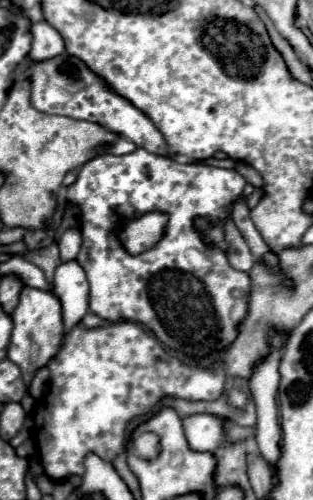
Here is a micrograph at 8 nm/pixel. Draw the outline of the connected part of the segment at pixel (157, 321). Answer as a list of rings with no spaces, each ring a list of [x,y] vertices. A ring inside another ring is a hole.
[[[137,149],[129,155],[99,155],[87,161],[77,181],[67,187],[67,199],[81,207],[83,223],[81,235],[83,245],[77,255],[77,263],[87,273],[89,281],[89,309],[107,321],[135,321],[149,327],[161,343],[167,347],[187,353],[191,357],[201,359],[211,351],[225,349],[237,337],[237,327],[247,313],[247,299],[251,289],[251,279],[247,273],[233,269],[227,261],[227,255],[217,249],[209,249],[193,229],[195,217],[211,217],[225,219],[229,215],[229,207],[235,199],[243,195],[243,187],[247,179],[235,169],[219,169],[203,163],[177,163],[175,159],[159,157],[147,153],[145,149]],[[147,211],[165,211],[169,213],[169,223],[163,239],[149,251],[141,255],[127,255],[119,241],[113,237],[113,227],[117,215],[141,215]]]

